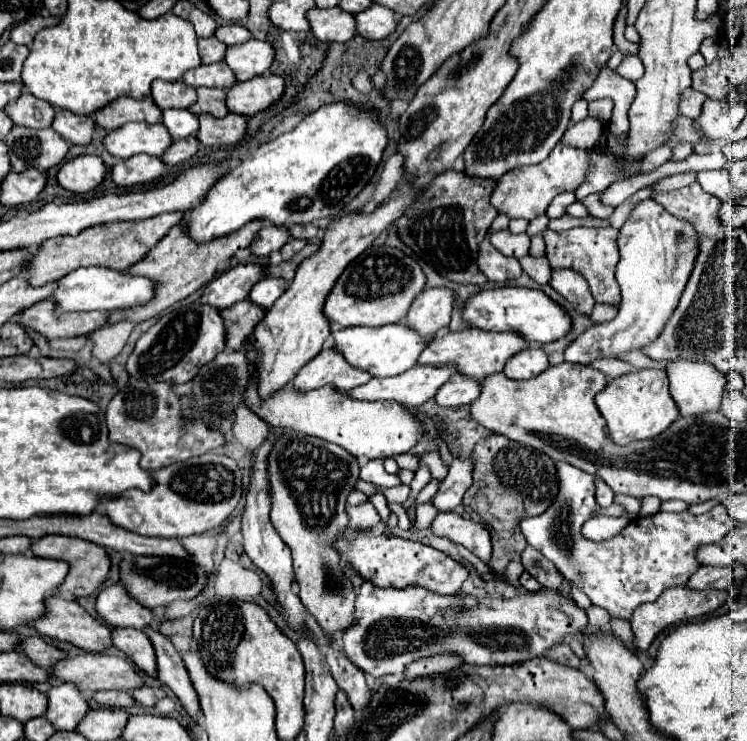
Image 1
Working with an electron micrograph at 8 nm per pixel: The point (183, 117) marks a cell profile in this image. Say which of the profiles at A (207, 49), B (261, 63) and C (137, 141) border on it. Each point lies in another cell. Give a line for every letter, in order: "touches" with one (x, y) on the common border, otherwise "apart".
A: apart
B: apart
C: touches (168, 130)

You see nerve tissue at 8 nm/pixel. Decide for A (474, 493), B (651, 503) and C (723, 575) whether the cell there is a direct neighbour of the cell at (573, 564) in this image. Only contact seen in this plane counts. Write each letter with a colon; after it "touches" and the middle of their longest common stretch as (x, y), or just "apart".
A: touches (546, 509)
B: touches (649, 514)
C: touches (691, 574)

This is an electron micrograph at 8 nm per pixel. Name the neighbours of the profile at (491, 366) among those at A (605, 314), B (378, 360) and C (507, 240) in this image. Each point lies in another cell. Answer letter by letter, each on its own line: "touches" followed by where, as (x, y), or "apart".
A: apart
B: touches (422, 349)
C: apart

